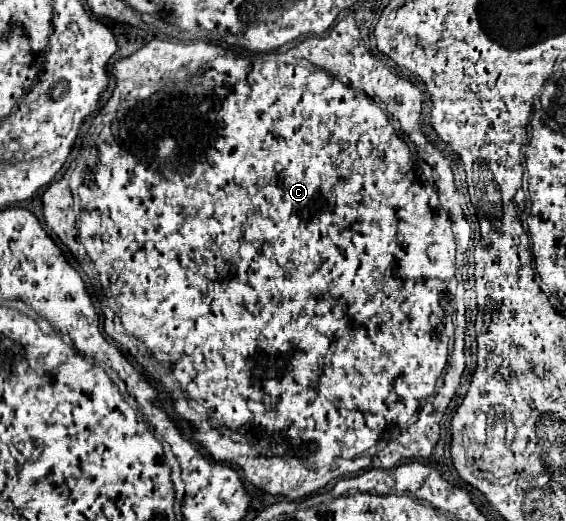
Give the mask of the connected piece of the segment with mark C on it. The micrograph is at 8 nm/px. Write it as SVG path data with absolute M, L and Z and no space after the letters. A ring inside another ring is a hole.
M352 16L342 18L338 24L346 24L346 34L330 34L336 30L334 26L326 34L306 38L283 54L255 53L253 57L252 54L244 53L235 56L232 48L201 40L148 42L132 56L122 58L114 64L116 88L112 98L100 112L106 114L102 116L104 124L98 125L100 128L96 126L96 134L94 130L90 130L90 138L84 142L80 154L80 164L84 164L82 178L92 178L90 182L84 182L78 190L80 210L72 210L72 192L68 188L73 167L70 167L60 182L50 184L42 198L46 226L50 226L70 250L80 248L76 250L74 258L80 262L82 270L88 276L88 290L94 304L102 304L102 312L112 310L126 328L126 332L130 332L140 342L140 346L134 338L128 338L128 334L124 334L124 328L120 324L112 320L106 320L104 324L106 334L120 346L128 348L134 358L144 354L144 358L148 358L148 362L152 362L152 366L156 366L156 370L160 370L164 378L168 378L170 370L180 386L188 392L190 400L200 410L206 410L208 418L198 418L198 412L180 414L190 424L194 424L194 438L208 448L214 460L238 464L246 480L250 480L254 486L272 495L286 496L290 500L310 496L324 488L324 482L344 478L344 474L356 474L366 468L392 470L402 460L416 456L428 458L440 438L440 420L460 384L464 362L464 376L474 372L477 359L475 350L472 349L477 348L477 342L478 348L492 346L490 354L494 354L496 350L496 360L510 358L510 362L528 362L528 354L532 354L532 350L536 350L538 346L524 346L528 338L520 338L520 334L524 334L524 330L544 330L536 322L536 314L548 308L548 300L542 298L544 294L534 280L532 252L516 252L516 256L512 256L510 260L498 260L498 256L484 254L480 256L480 260L476 260L474 266L475 246L482 236L480 228L494 228L494 214L488 214L488 218L478 218L478 199L474 205L472 200L463 198L469 197L463 164L452 146L448 146L448 142L444 142L432 128L430 94L426 92L426 88L394 73L394 69L388 65L390 61L384 65L384 55L377 50L375 42L367 43L362 40L356 20ZM364 160L368 160L368 178L364 178ZM232 450L260 450L260 454L280 454L280 458L248 458L248 454L244 454L244 458L236 458L236 462L232 462ZM288 462L298 462L300 470L288 470Z

